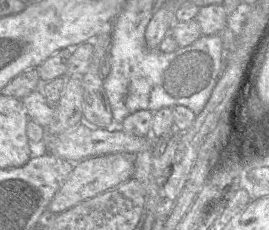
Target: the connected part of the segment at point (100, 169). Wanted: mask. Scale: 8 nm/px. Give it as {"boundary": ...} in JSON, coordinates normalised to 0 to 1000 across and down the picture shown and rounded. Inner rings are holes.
{"boundary":[[[413,665],[320,687],[279,717],[260,765],[242,783],[178,896],[178,922],[219,930],[283,891],[379,843],[480,783],[498,752],[498,674]]]}

